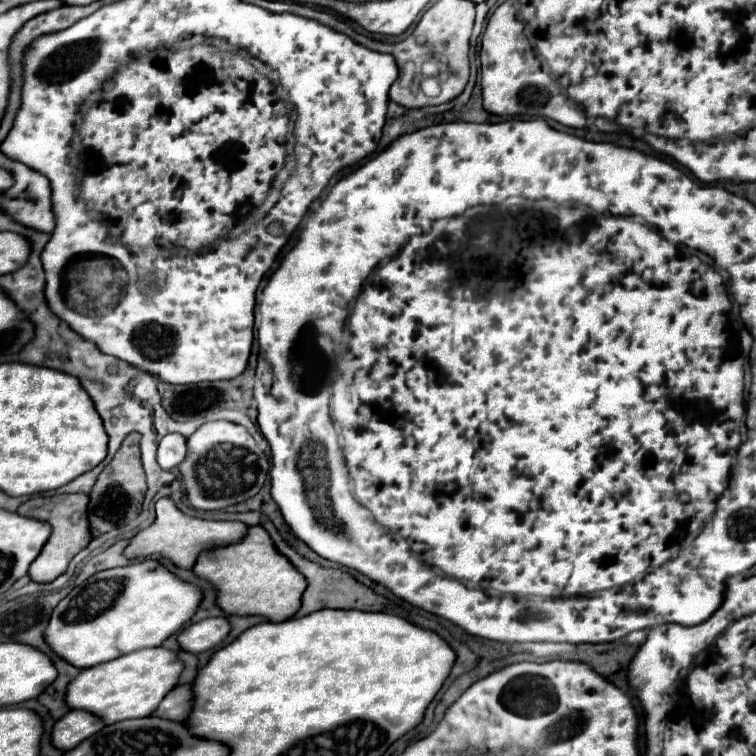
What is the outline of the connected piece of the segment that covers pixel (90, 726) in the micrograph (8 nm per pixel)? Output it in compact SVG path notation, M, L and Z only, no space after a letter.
M72 709L60 721L56 721L52 729L52 743L58 749L68 751L78 743L82 743L84 739L98 733L100 729L104 729L104 721L100 717L96 717L90 711Z

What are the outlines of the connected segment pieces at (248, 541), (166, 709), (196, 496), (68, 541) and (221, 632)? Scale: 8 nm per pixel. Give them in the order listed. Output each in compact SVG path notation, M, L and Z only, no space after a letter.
M256 525L248 529L244 541L214 551L200 553L194 571L218 589L218 605L232 615L264 615L270 621L284 621L296 615L302 607L306 577L284 557L266 529Z
M178 685L176 689L172 689L172 693L168 693L168 697L164 697L164 701L160 703L160 709L152 715L184 721L184 717L190 717L192 705L194 705L192 685Z
M230 421L204 423L194 435L188 437L188 445L186 437L180 433L170 433L160 441L158 465L166 471L180 465L188 501L196 509L216 511L254 497L262 489L270 471L266 455L258 449L250 433L242 425L228 423Z
M76 493L76 495L52 495L52 497L32 497L28 501L24 501L18 507L18 513L24 517L34 517L40 521L48 521L52 525L52 535L46 541L46 545L42 547L40 555L36 557L36 561L30 567L30 577L36 583L50 583L56 577L60 577L62 573L66 573L68 563L72 561L72 557L82 551L90 541L92 541L92 533L90 533L90 521L86 515L86 507L88 507L88 495L84 493Z
M226 617L204 619L204 621L192 623L188 629L184 629L178 635L178 643L182 649L186 649L190 653L202 653L202 651L218 647L226 639L230 629L232 629L232 625Z

